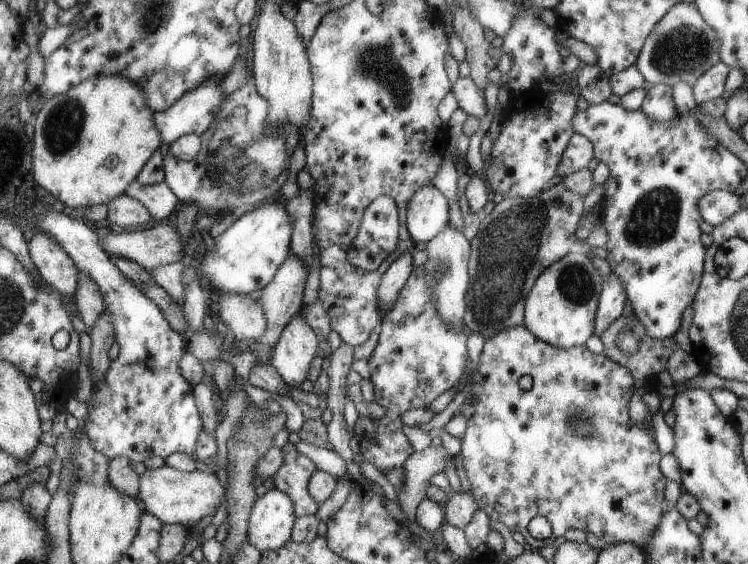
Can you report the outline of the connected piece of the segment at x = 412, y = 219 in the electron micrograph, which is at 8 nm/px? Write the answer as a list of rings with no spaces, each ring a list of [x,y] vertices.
[[[431,185],[416,190],[415,196],[408,202],[407,229],[412,240],[416,242],[431,241],[449,218],[449,202],[439,190]]]

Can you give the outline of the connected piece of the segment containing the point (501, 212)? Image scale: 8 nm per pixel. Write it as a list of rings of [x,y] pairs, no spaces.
[[[563,181],[557,182],[554,186],[545,189],[541,193],[537,193],[535,197],[527,198],[513,198],[503,199],[498,204],[494,204],[493,209],[489,214],[485,215],[480,222],[478,232],[475,236],[471,237],[470,242],[470,257],[468,258],[468,287],[465,293],[465,312],[463,313],[464,325],[473,332],[479,332],[483,335],[484,340],[490,339],[494,334],[500,332],[500,330],[508,329],[514,326],[519,326],[524,322],[524,302],[527,300],[527,296],[532,290],[532,286],[535,284],[535,280],[548,268],[552,262],[559,260],[564,254],[567,254],[575,250],[574,242],[576,238],[576,229],[579,224],[582,223],[583,215],[585,214],[585,206],[583,206],[583,197],[576,195],[573,191],[570,191],[568,187],[563,184]]]

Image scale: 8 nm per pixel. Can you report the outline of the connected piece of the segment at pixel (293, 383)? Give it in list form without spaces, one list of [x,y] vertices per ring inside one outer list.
[[[297,313],[285,323],[272,348],[269,364],[289,388],[299,386],[306,379],[309,362],[317,350],[318,338],[313,331],[302,314]]]

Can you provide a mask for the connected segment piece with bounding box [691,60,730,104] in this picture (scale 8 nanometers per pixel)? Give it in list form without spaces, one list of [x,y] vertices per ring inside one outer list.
[[[720,60],[706,69],[691,86],[694,102],[699,104],[711,98],[722,97],[724,82],[729,71],[730,68]]]

